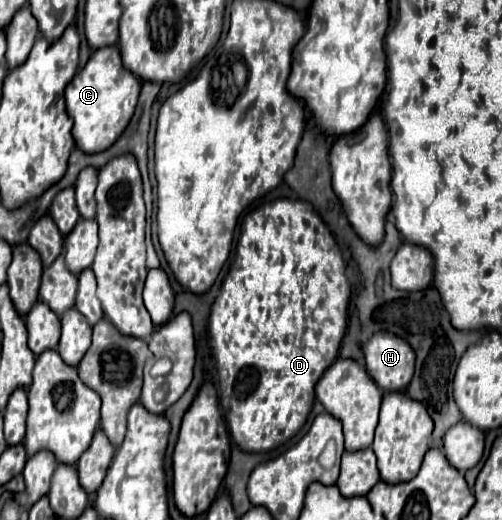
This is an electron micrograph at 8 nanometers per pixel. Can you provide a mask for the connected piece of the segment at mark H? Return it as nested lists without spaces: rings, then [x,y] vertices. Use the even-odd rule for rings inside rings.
[[[390,331],[374,333],[362,347],[366,371],[382,391],[406,391],[414,373],[414,351]]]

